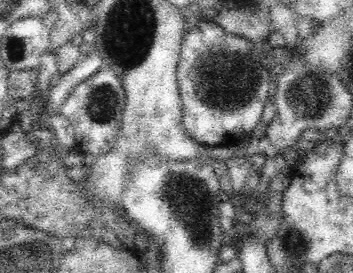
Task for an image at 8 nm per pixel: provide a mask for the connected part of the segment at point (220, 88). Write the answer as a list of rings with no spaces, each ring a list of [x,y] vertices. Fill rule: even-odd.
[[[200,18],[185,32],[177,66],[177,85],[183,108],[181,121],[189,136],[202,146],[240,146],[262,120],[264,108],[270,100],[270,82],[276,81],[272,67],[277,57],[277,52],[266,55],[256,48],[256,42],[226,32],[216,21]]]

